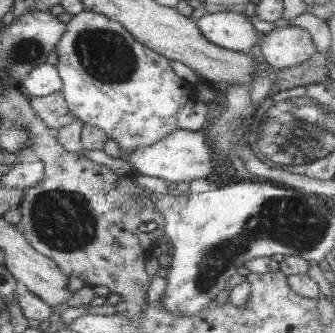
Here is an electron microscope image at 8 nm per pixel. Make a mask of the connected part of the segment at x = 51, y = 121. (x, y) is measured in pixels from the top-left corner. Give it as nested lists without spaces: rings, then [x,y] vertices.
[[[54,93],[45,97],[30,96],[29,103],[35,114],[53,132],[69,126],[76,120],[75,116],[69,113],[69,107],[62,93]]]

